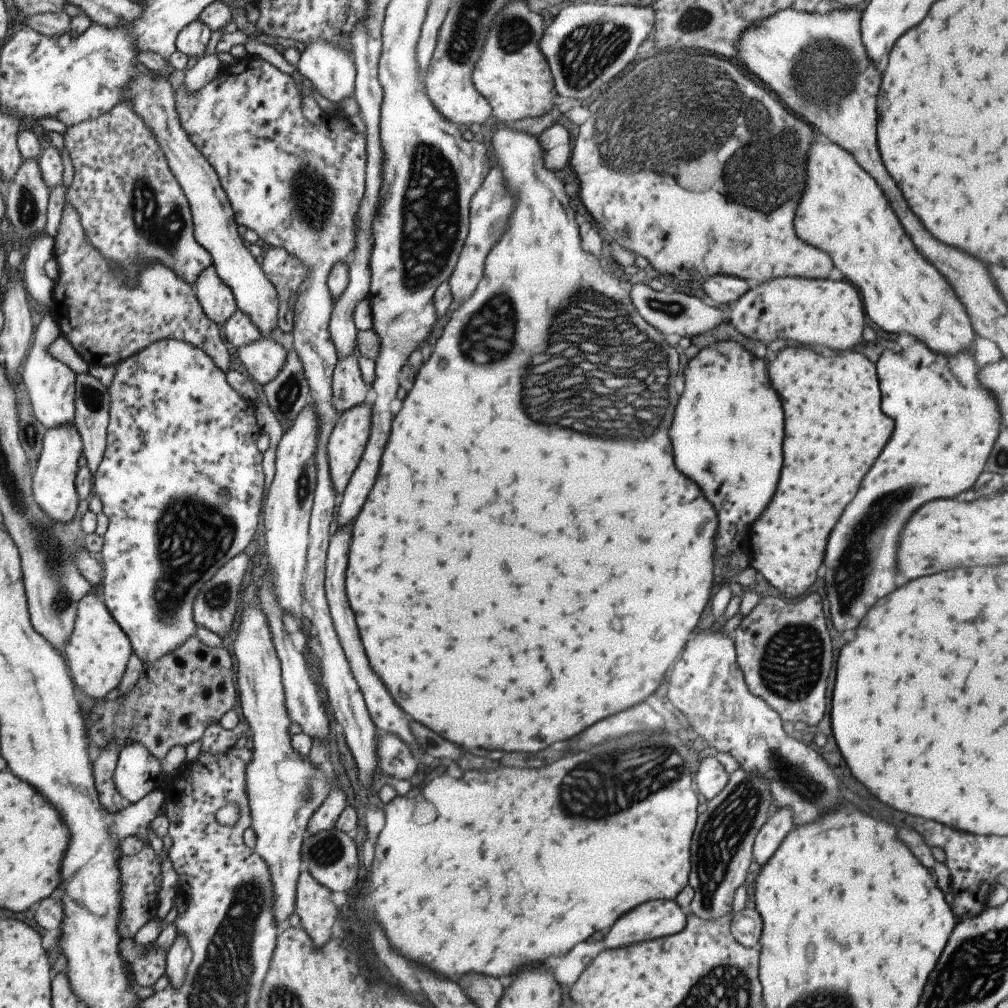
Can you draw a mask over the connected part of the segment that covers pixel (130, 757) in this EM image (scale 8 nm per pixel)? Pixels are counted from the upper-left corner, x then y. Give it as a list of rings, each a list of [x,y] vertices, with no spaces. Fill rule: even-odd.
[[[127,744],[119,751],[113,769],[113,786],[128,803],[141,800],[162,782],[160,764],[143,744]]]

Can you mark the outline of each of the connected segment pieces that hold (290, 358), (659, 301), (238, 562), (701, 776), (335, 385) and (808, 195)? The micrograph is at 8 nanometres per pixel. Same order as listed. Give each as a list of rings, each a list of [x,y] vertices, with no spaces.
[[[285,348],[285,364],[275,379],[262,386],[265,400],[273,416],[283,427],[288,427],[295,416],[310,402],[310,392],[305,382],[303,366],[293,348]]]
[[[641,283],[632,284],[631,288],[627,289],[629,300],[633,303],[635,310],[639,312],[639,316],[643,316],[643,320],[647,324],[651,324],[655,330],[659,330],[661,334],[677,334],[681,337],[692,338],[718,326],[720,323],[728,322],[727,314],[715,307],[708,306],[694,296],[688,296],[677,291],[667,294],[664,291],[652,290],[649,286]]]
[[[239,552],[239,554],[231,557],[231,560],[223,564],[223,566],[201,586],[192,604],[192,619],[195,626],[209,630],[219,636],[221,640],[227,636],[232,628],[237,606],[239,606],[241,581],[247,569],[247,564],[249,564],[249,559],[245,552]]]
[[[706,757],[699,761],[693,780],[697,793],[709,800],[725,786],[728,775],[715,757]]]
[[[356,354],[336,360],[332,372],[331,404],[338,415],[363,404],[367,390]]]
[[[817,133],[815,144],[809,148],[807,160],[807,190],[801,196],[799,208],[795,210],[795,234],[827,252],[835,268],[859,290],[865,314],[869,320],[889,334],[909,334],[923,342],[935,354],[957,354],[973,344],[973,328],[969,324],[967,312],[947,280],[915,250],[907,234],[903,232],[899,220],[889,208],[881,188],[871,180],[868,172],[863,172],[855,159],[826,136]]]

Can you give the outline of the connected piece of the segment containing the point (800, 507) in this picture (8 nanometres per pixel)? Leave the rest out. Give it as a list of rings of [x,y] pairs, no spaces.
[[[790,344],[779,350],[775,360],[767,363],[767,378],[769,378],[769,384],[773,386],[773,390],[777,392],[779,396],[779,402],[783,406],[783,412],[785,412],[785,438],[783,438],[783,468],[781,468],[781,478],[779,478],[779,488],[775,490],[775,496],[771,498],[771,506],[763,510],[763,516],[759,516],[759,520],[755,522],[755,526],[751,528],[751,534],[749,536],[748,547],[748,564],[753,570],[753,573],[760,573],[763,578],[771,585],[775,590],[779,590],[782,596],[787,600],[795,600],[799,596],[805,594],[805,590],[815,582],[815,574],[817,568],[823,562],[825,545],[827,537],[837,520],[839,515],[843,512],[845,505],[855,496],[857,492],[857,486],[861,484],[863,476],[869,472],[871,464],[875,462],[875,458],[879,456],[885,442],[889,440],[891,432],[893,432],[893,422],[889,420],[888,416],[883,416],[881,412],[881,398],[879,392],[879,381],[877,380],[875,365],[869,362],[865,356],[857,354],[857,352],[833,352],[833,354],[822,355],[816,352],[811,352],[810,348],[806,346]]]

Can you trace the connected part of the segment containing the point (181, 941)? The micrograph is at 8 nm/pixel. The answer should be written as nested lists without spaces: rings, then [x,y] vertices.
[[[176,936],[171,948],[166,951],[165,972],[163,972],[171,988],[175,988],[175,990],[181,988],[191,957],[187,940],[183,936]]]

